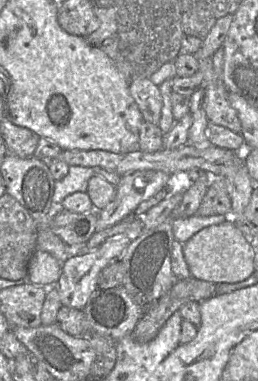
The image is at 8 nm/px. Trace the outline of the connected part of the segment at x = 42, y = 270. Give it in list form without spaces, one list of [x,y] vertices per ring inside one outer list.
[[[37,248],[28,263],[27,280],[38,286],[55,286],[61,271],[62,263],[60,261],[50,253]]]

